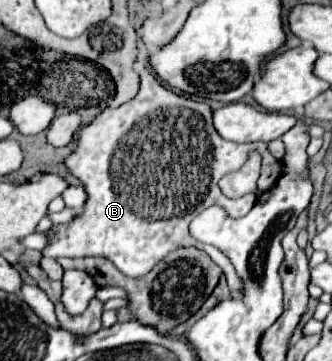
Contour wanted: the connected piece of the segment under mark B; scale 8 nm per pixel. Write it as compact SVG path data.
M147 67L141 71L141 89L131 101L127 101L125 105L117 109L105 109L103 113L93 117L91 123L83 125L77 131L75 149L67 155L65 167L85 187L87 201L73 221L63 225L53 225L47 231L47 247L43 249L43 255L53 259L57 259L59 255L61 257L107 257L127 277L141 277L149 273L149 269L153 269L153 265L157 265L173 249L193 245L197 249L203 249L221 267L223 275L227 277L229 289L239 291L241 283L237 281L235 269L233 265L229 265L229 259L219 249L213 249L213 245L205 245L193 239L189 233L189 223L193 217L197 217L197 213L213 205L223 207L233 219L239 219L251 211L251 207L255 205L255 195L227 199L217 187L217 181L225 173L239 169L243 165L249 151L259 151L263 157L261 177L257 181L259 191L269 191L277 183L277 179L281 177L281 163L269 153L265 143L241 145L241 143L225 141L213 127L211 107L207 103L195 103L195 101L187 101L185 97L177 97L177 95L173 97L173 95L175 93L167 91L157 81L155 73Z

